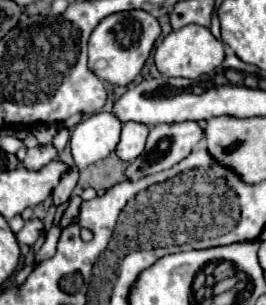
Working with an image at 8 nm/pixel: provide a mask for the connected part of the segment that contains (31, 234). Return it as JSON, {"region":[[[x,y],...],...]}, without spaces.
{"region":[[[30,219],[24,223],[24,227],[16,233],[16,239],[18,243],[26,243],[26,245],[34,245],[36,239],[40,237],[40,233],[44,231],[44,223],[40,219]]]}

